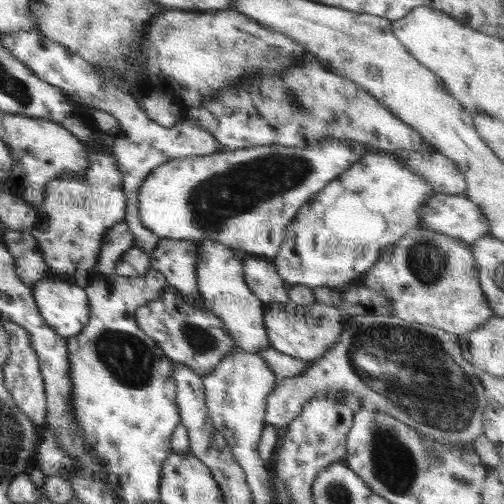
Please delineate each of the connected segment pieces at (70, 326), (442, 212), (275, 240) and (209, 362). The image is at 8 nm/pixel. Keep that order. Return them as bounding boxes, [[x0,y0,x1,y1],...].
[[33,280,90,337],[421,193,491,244],[138,138,368,258],[134,285,236,377]]

